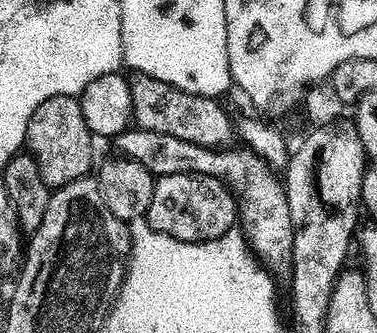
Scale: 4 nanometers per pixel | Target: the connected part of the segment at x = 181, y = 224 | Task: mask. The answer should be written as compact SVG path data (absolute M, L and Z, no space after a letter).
M160 175L155 178L152 205L144 216L146 223L168 237L185 243L219 239L236 223L236 196L223 180L212 175Z

